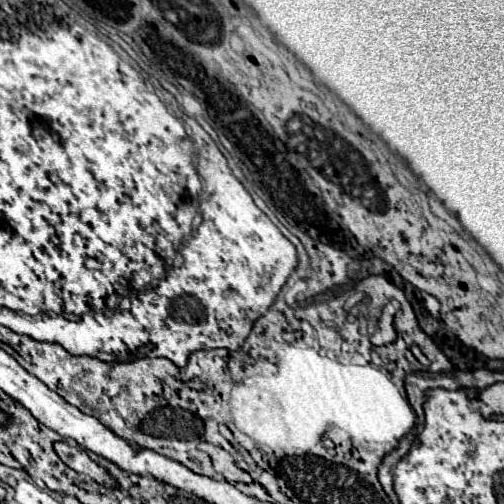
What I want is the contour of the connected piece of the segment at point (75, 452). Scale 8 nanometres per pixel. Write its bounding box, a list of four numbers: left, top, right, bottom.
[54,442,116,488]

